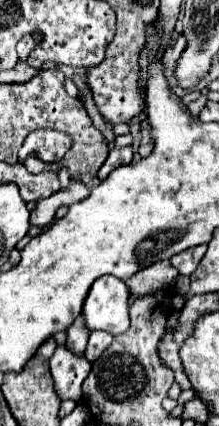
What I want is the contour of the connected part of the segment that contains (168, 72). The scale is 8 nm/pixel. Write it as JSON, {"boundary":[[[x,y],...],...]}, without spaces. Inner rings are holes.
{"boundary":[[[178,37],[174,45],[164,51],[162,57],[163,73],[167,79],[167,83],[169,83],[171,91],[173,91],[175,95],[179,95],[179,97],[183,97],[183,95],[185,95],[185,89],[181,89],[181,87],[177,85],[173,69],[175,69],[175,65],[177,65],[177,59],[181,57],[183,49],[185,49],[185,37]]]}

